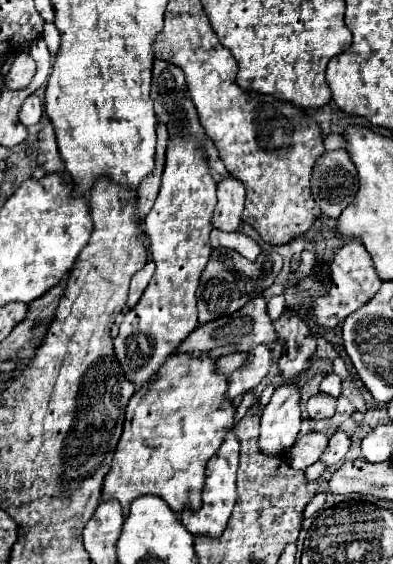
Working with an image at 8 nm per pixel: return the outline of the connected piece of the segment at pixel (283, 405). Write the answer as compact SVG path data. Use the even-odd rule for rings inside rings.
M283 383L275 389L271 401L263 409L261 417L261 451L265 455L277 455L287 449L297 439L301 427L301 389L291 383Z

